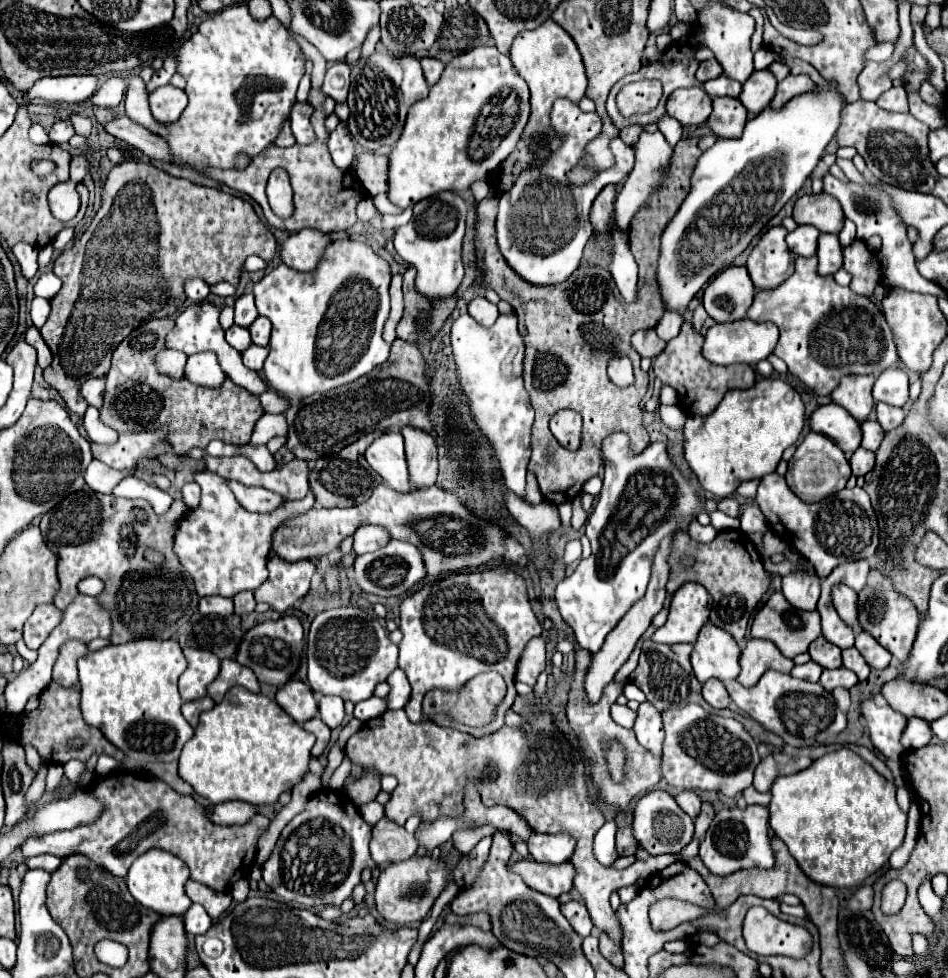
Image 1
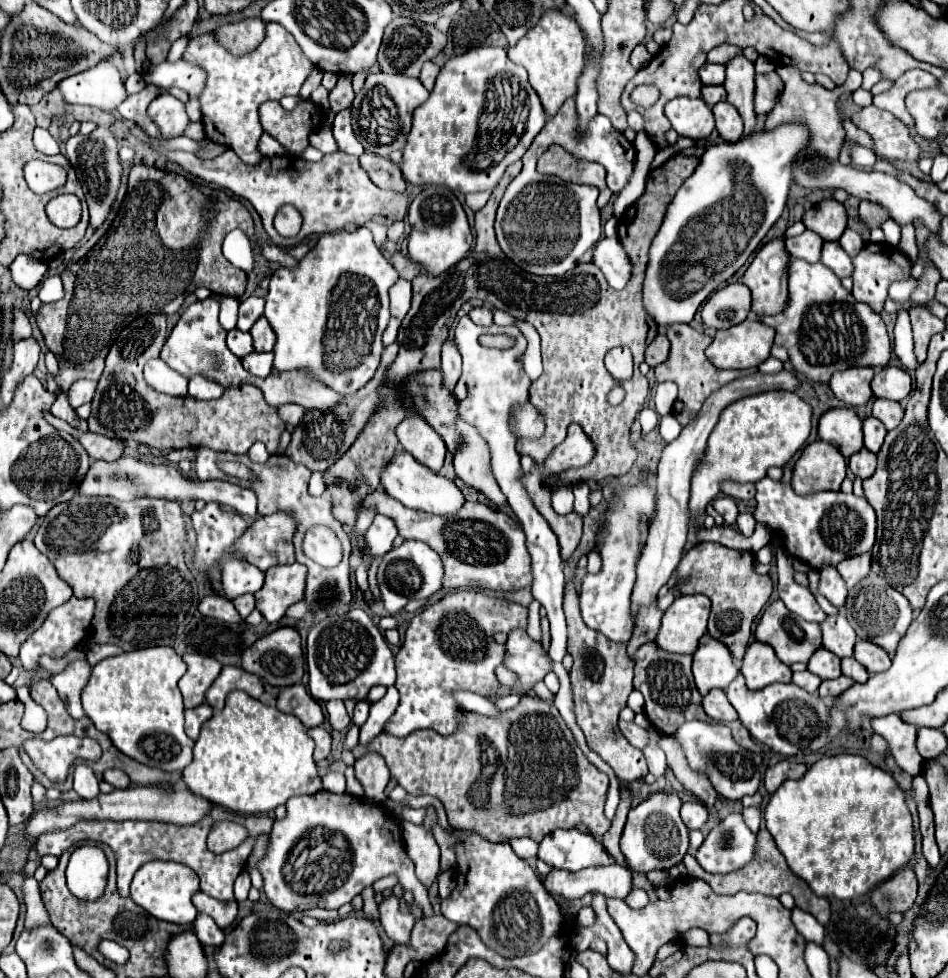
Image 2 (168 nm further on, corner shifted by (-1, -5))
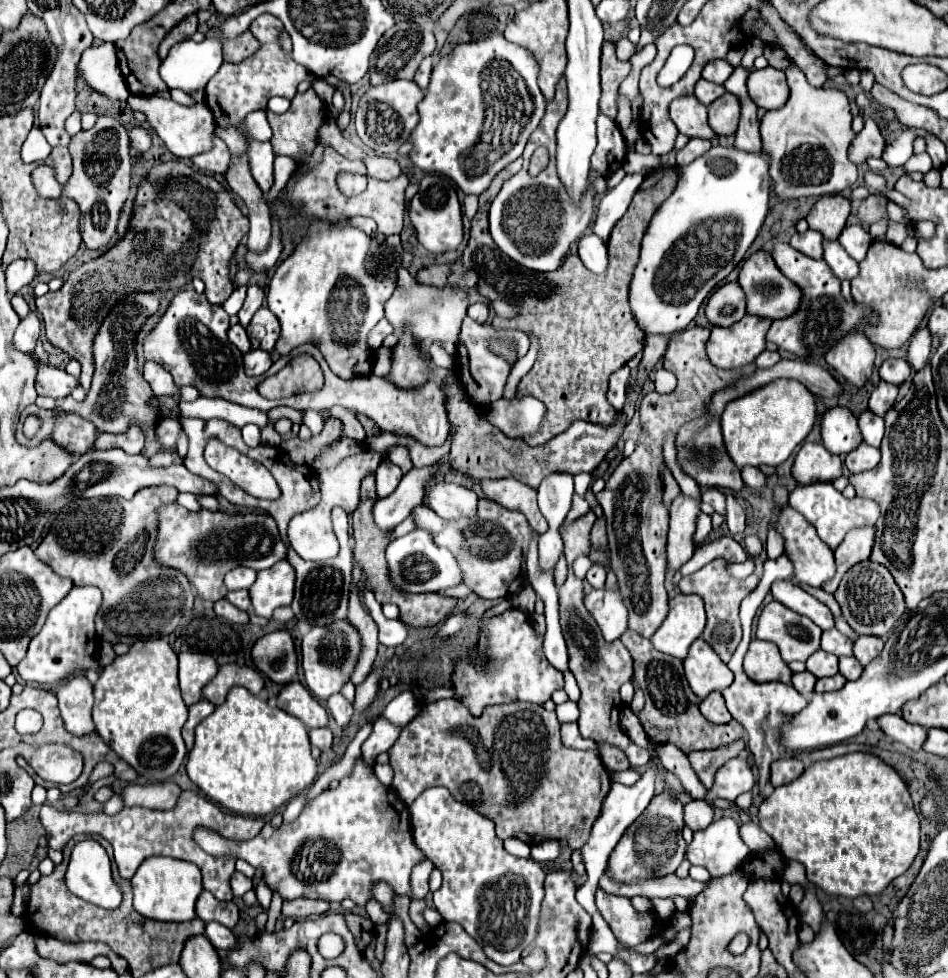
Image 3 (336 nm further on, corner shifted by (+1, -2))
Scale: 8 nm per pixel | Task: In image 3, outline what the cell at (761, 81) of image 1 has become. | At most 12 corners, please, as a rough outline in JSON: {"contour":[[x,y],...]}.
{"contour":[[754,70],[746,86],[754,104],[782,108],[790,96],[784,72]]}

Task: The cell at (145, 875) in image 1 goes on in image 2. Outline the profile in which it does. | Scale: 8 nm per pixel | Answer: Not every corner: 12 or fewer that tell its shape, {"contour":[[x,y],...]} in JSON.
{"contour":[[176,861],[144,863],[130,897],[152,917],[190,925],[198,875]]}

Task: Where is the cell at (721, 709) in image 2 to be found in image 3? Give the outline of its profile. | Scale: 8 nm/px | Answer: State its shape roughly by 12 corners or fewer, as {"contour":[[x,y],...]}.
{"contour":[[720,692],[700,702],[706,720],[728,724],[732,720]]}

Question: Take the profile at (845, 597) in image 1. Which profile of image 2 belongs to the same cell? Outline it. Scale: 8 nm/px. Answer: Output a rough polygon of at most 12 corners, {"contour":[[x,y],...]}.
{"contour":[[834,567],[820,569],[820,593],[842,609],[848,589]]}

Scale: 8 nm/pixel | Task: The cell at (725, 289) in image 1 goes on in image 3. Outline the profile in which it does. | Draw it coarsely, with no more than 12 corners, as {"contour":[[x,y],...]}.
{"contour":[[740,284],[720,286],[706,304],[714,326],[732,326],[746,314]]}

